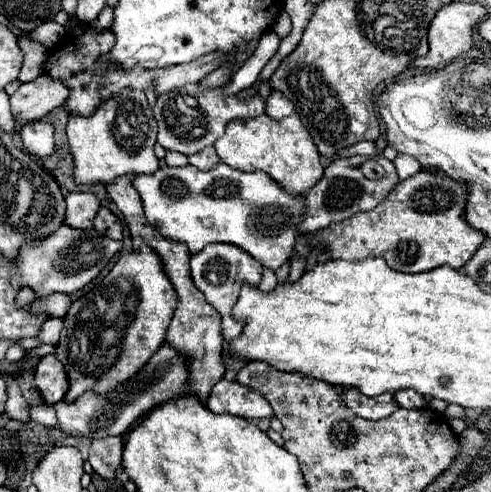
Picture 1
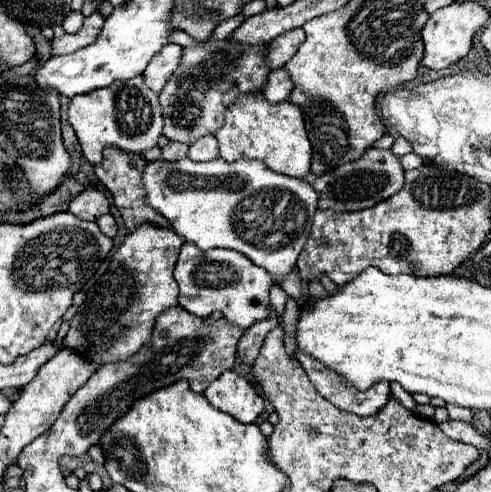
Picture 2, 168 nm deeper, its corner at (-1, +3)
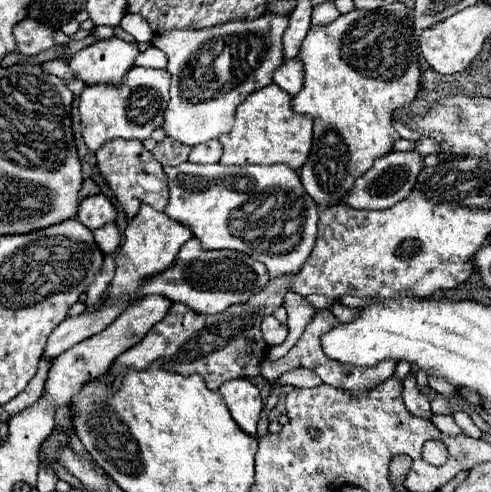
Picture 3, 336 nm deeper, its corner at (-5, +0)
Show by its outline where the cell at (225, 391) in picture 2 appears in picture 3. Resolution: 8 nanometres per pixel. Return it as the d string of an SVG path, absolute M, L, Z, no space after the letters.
M236 378L236 380L224 382L218 392L224 398L236 424L246 434L256 436L256 426L262 412L262 400L260 400L258 388L246 378Z

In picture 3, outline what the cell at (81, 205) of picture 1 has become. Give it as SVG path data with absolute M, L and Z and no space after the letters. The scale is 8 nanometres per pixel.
M96 194L96 196L88 196L80 202L80 212L78 212L78 220L88 226L90 230L96 230L108 222L116 220L116 208L110 202L108 196L104 194Z

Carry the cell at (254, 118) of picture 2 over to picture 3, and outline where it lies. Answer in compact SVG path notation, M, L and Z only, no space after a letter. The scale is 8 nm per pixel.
M270 84L262 90L252 92L236 110L236 122L232 132L220 136L220 144L224 146L224 154L220 158L222 164L286 164L292 170L300 170L306 162L312 148L312 118L292 112L290 108L292 96L288 96L276 84Z

